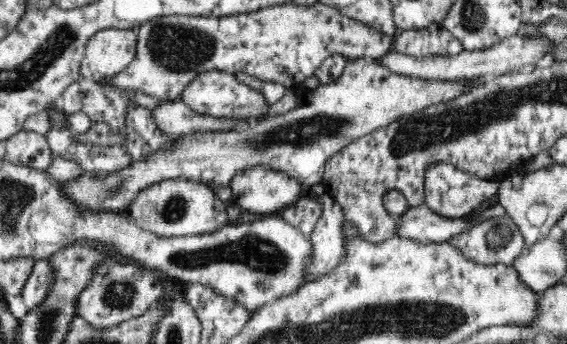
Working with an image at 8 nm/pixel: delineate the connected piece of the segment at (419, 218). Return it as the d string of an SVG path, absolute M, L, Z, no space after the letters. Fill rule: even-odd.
M494 201L459 220L448 220L432 212L426 204L407 209L397 219L396 235L417 243L442 243L477 222L506 214L505 207Z

